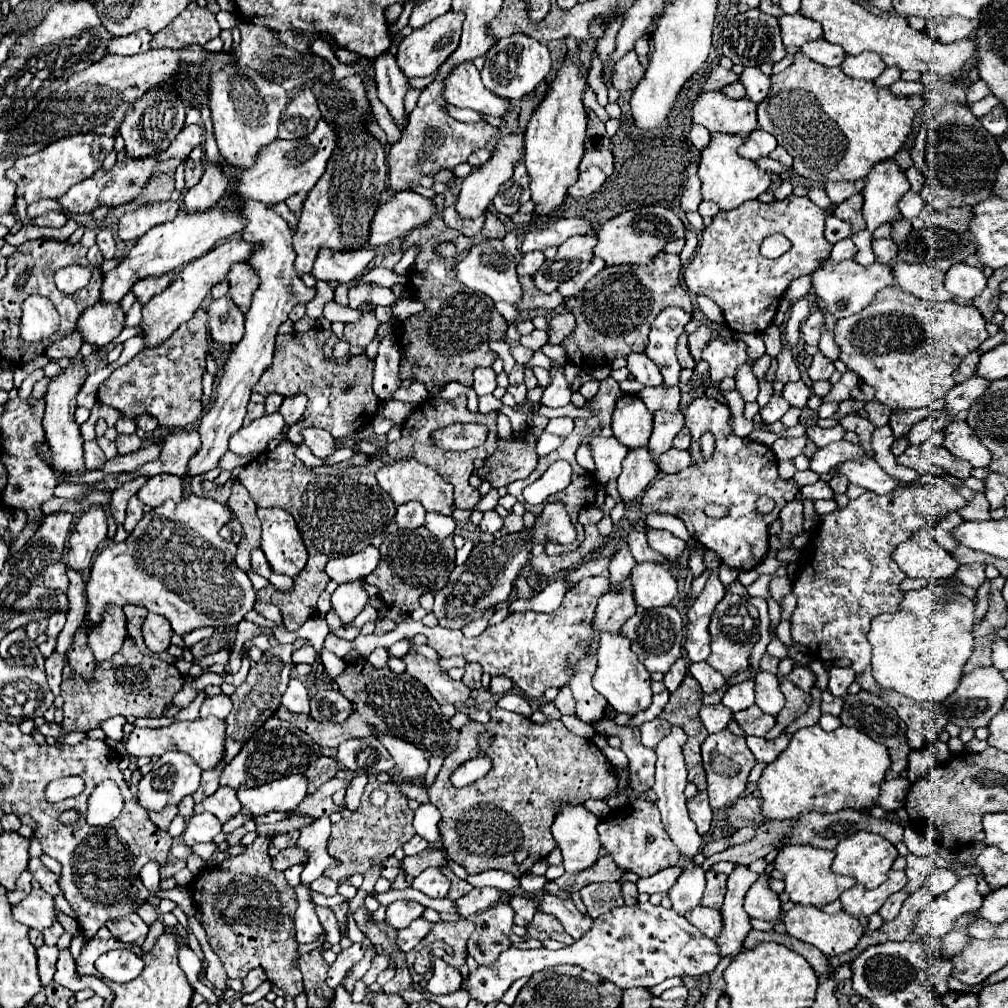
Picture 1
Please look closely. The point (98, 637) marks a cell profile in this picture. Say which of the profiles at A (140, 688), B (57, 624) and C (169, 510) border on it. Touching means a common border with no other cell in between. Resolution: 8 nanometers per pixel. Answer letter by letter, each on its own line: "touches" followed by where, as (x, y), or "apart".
A: touches (116, 652)
B: apart
C: touches (105, 611)

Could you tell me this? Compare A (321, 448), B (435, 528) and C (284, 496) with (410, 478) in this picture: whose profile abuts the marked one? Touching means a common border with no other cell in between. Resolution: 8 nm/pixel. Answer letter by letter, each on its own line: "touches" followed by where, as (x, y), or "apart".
A: apart
B: touches (438, 513)
C: touches (382, 488)

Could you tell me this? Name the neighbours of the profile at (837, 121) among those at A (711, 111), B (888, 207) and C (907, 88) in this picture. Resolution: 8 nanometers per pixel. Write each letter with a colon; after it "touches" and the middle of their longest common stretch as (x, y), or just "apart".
A: touches (756, 116)
B: touches (877, 163)
C: touches (896, 94)

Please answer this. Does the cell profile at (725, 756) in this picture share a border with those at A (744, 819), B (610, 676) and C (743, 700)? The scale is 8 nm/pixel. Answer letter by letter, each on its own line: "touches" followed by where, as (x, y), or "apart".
A: touches (733, 801)
B: apart
C: apart

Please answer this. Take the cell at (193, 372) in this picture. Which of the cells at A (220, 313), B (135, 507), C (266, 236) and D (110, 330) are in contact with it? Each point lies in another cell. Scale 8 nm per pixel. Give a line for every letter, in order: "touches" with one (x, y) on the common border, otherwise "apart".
A: touches (207, 322)
B: apart
C: touches (199, 417)
D: apart

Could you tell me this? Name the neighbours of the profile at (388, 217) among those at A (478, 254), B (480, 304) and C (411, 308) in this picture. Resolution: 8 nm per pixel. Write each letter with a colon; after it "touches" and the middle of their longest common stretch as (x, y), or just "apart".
A: apart
B: touches (417, 227)
C: apart

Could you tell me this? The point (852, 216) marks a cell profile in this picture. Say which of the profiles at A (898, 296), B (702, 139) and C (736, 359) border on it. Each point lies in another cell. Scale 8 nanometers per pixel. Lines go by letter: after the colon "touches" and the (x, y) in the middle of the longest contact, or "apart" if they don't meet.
A: apart
B: apart
C: apart

